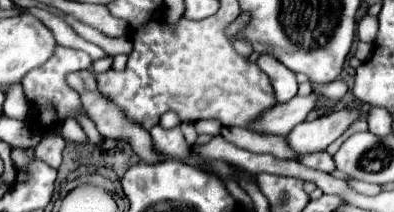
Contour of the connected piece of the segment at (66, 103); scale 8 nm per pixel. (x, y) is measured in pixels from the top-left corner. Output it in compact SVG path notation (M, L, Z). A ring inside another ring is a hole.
M57 45L54 53L54 56L52 55L45 65L41 65L41 67L33 69L31 73L27 73L21 81L21 85L25 89L25 95L27 95L27 101L31 103L31 107L39 115L39 125L47 127L47 129L55 127L53 123L61 123L67 117L71 117L73 111L83 109L81 101L79 101L79 95L73 89L69 89L69 85L65 81L65 75L71 73L71 71L91 71L93 69L91 67L93 59L83 51Z

